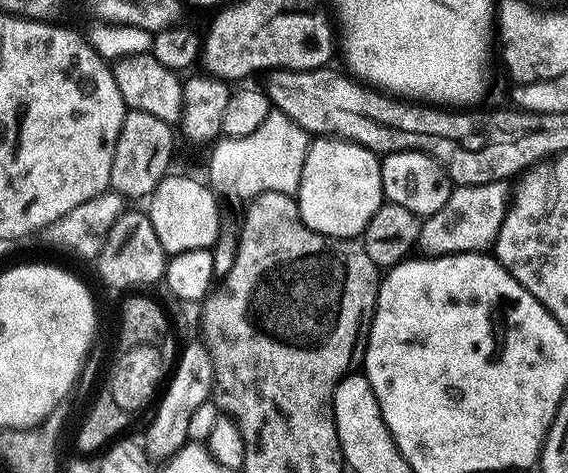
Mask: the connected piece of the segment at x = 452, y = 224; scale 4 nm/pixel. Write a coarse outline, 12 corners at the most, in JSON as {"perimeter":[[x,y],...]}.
{"perimeter":[[509,184],[457,186],[420,225],[425,256],[495,244]]}

